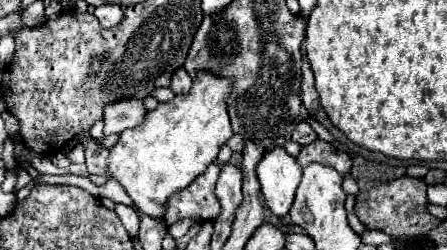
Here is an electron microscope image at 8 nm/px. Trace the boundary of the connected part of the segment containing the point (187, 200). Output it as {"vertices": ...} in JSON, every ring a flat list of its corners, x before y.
{"vertices":[[209,164,209,168,197,176,185,190,177,192,165,212,165,224,171,226,177,220,191,218,191,220,215,220,219,216,219,202,215,196,215,182,219,178,219,164]]}

